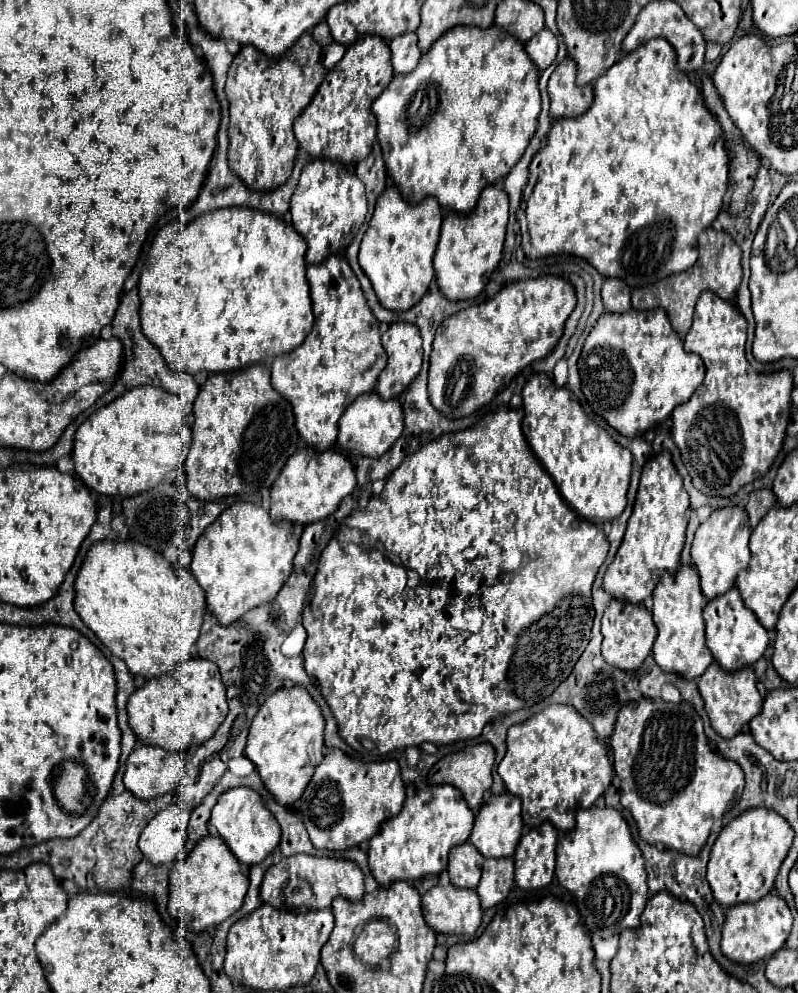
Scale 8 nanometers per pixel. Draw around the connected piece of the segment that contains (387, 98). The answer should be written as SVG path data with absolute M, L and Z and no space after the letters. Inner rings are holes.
M452 27L442 35L428 53L420 57L414 71L396 75L386 91L374 101L372 113L378 119L378 139L384 163L408 203L420 203L426 195L434 195L442 207L456 213L470 213L484 187L506 177L520 161L528 147L538 115L538 67L526 57L524 43L506 35L500 27Z

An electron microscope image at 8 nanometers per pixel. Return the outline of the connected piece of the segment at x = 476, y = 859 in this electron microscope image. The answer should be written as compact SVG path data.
M472 843L456 845L450 851L450 861L448 861L448 873L450 873L452 885L474 889L480 881L482 861L484 857Z

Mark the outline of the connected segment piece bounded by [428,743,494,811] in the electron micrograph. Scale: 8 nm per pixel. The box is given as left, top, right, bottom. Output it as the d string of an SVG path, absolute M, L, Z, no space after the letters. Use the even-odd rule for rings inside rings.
M478 743L478 745L466 747L466 749L458 751L458 753L442 757L428 771L428 783L430 785L452 785L452 787L458 787L464 793L470 809L478 811L478 807L482 805L482 799L484 799L484 793L492 787L492 765L494 765L494 747L490 743Z

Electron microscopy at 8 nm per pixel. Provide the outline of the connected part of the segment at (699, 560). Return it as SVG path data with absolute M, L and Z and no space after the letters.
M742 505L716 509L704 523L700 523L692 543L692 563L698 569L702 593L706 599L714 599L726 593L730 587L734 587L738 573L746 569L750 561L748 539L750 539L750 525L746 509Z

